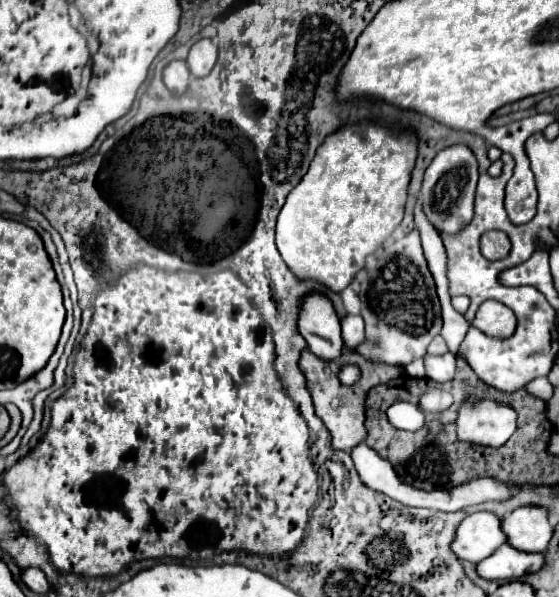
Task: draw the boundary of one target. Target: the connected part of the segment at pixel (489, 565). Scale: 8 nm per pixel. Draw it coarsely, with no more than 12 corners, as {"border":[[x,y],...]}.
{"border":[[511,545],[477,563],[487,581],[517,581],[543,567],[541,553]]}

